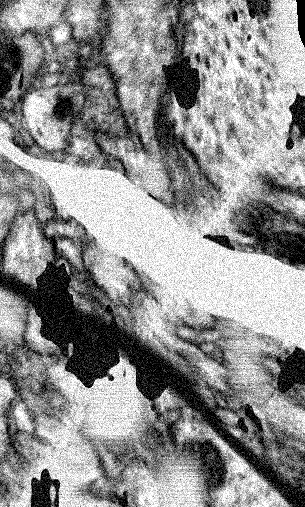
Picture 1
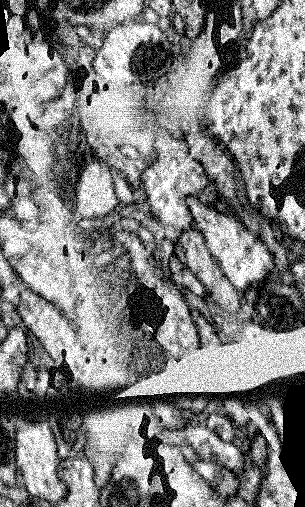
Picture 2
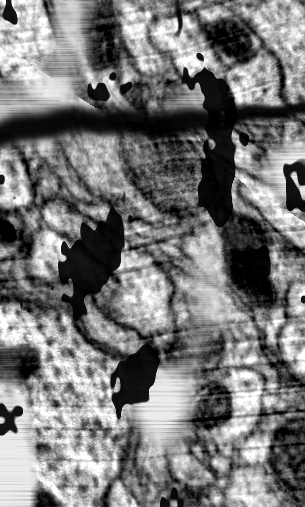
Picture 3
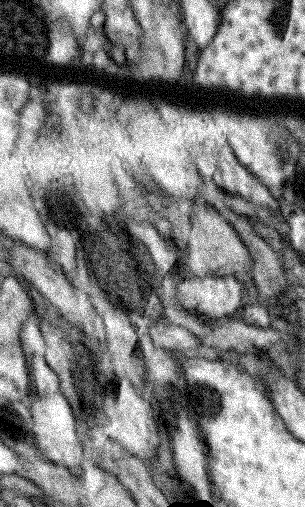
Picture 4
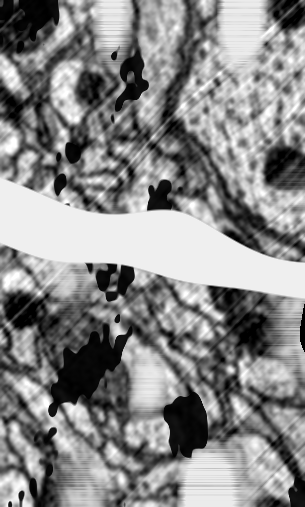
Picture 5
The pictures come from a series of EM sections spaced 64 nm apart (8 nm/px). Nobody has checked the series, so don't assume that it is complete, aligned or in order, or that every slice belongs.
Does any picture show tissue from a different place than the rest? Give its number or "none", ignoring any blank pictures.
none

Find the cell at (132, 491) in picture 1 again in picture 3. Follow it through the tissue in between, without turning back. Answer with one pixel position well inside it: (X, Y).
(133, 21)

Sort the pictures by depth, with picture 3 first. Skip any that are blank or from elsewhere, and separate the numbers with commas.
3, 2, 4, 5, 1

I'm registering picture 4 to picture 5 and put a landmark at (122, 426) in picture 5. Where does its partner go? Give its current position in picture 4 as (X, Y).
(179, 285)

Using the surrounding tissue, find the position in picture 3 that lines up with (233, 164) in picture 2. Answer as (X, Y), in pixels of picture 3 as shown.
(92, 340)

